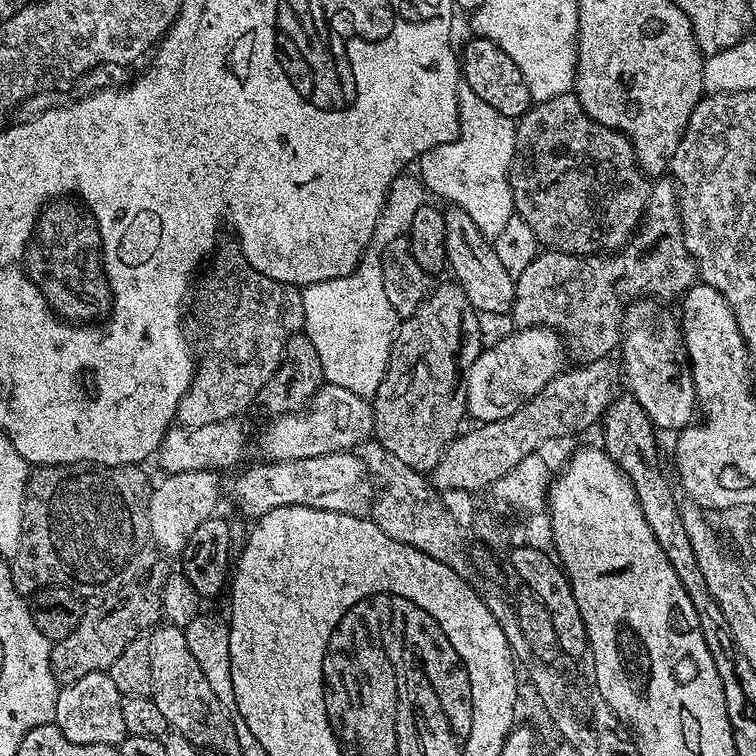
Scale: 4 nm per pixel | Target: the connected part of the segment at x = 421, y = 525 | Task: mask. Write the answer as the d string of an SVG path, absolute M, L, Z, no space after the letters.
M369 438L357 444L354 451L361 462L367 466L373 479L381 485L385 484L384 488L381 487L374 504L374 519L381 530L395 541L416 548L430 558L442 562L462 577L472 578L472 575L477 575L478 569L472 563L466 548L464 552L465 529L454 522L443 505L441 493L432 487L429 477L399 461L375 438Z

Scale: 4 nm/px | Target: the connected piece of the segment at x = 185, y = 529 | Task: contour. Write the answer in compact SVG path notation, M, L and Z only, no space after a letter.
M209 469L190 470L173 476L165 475L164 481L152 489L148 497L148 532L151 543L165 557L176 558L184 551L190 534L202 526L202 522L213 519L216 503L220 500L220 480L215 471Z

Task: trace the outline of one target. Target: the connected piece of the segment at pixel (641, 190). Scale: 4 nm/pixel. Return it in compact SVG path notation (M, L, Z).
M569 94L533 103L527 114L519 117L516 124L516 153L512 159L512 169L508 172L508 185L512 188L512 207L515 215L522 217L526 226L530 226L530 230L534 230L537 241L545 249L569 252L576 256L594 256L597 254L615 254L631 241L633 233L640 228L645 217L650 180L640 168L635 151L627 137L621 132L607 128L606 125L599 124L583 109L579 98L574 94Z

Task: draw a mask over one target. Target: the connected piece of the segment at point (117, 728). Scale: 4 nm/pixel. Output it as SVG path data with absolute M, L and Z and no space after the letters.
M95 672L88 674L73 684L63 685L56 693L56 714L54 722L66 734L66 738L75 744L111 744L120 745L126 735L126 725L122 722L121 695L118 686L114 686L112 677Z

